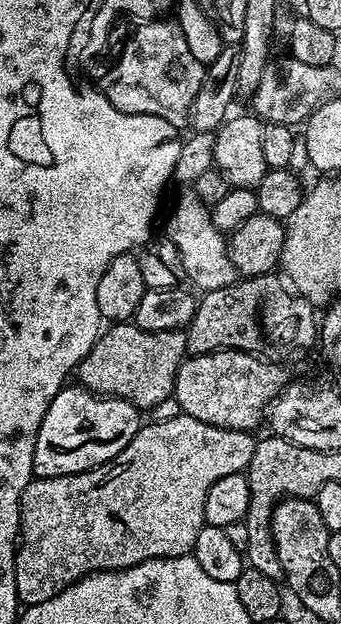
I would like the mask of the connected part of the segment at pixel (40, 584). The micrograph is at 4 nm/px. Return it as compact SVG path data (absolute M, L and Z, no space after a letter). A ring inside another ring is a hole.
M181 412L174 419L162 420L161 422L149 421L141 425L140 430L118 452L118 456L111 458L106 464L95 466L92 470L78 472L70 476L54 476L53 478L36 478L28 483L28 487L22 492L20 497L20 532L18 535L18 545L16 547L16 596L24 606L42 604L42 600L50 600L50 596L58 596L76 582L79 578L84 578L88 574L95 574L97 570L125 570L134 564L142 564L146 560L155 558L177 558L183 554L191 554L194 548L194 540L198 540L198 532L206 525L204 513L206 512L206 496L210 488L222 476L245 473L254 456L254 448L257 439L247 430L227 430L218 428L214 424L206 424L202 420L194 420L194 416Z

